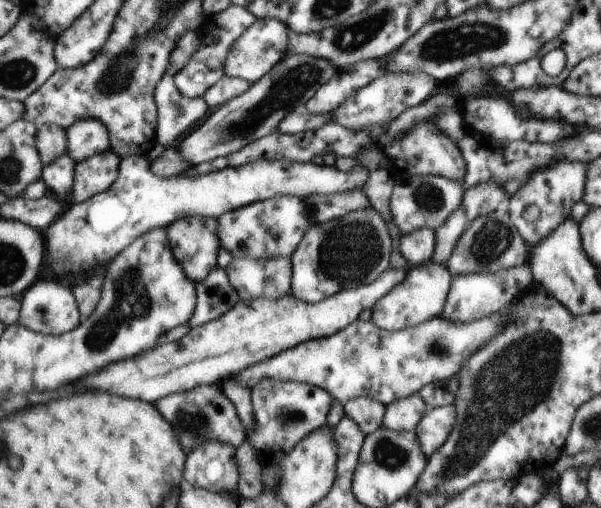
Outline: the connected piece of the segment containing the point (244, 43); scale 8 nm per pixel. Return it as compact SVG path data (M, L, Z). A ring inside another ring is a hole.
M263 18L247 28L230 46L228 56L224 62L224 74L238 77L251 84L260 81L265 74L272 72L277 62L282 62L288 53L289 29L278 19Z

